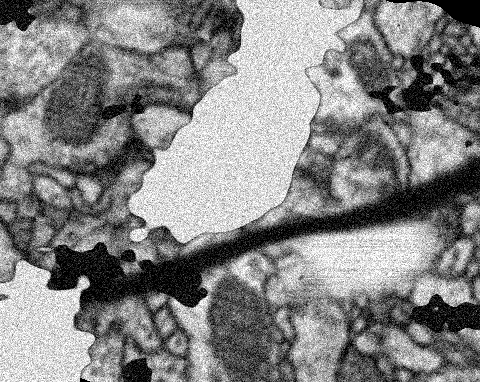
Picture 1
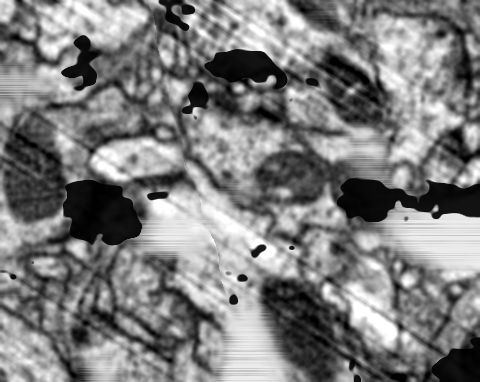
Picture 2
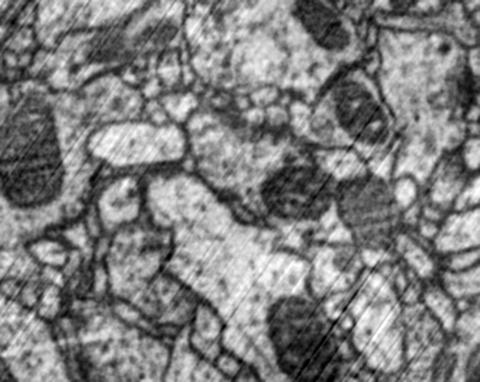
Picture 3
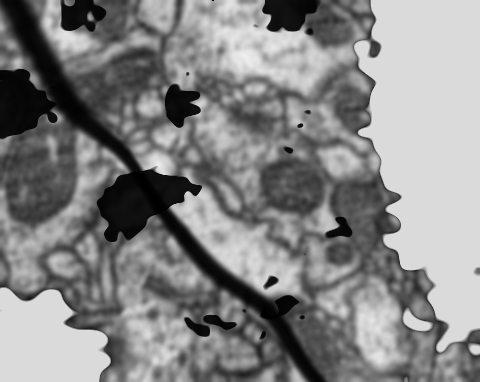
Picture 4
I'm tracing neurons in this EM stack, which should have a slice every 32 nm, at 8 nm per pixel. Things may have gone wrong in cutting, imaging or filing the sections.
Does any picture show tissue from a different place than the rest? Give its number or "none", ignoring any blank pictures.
none

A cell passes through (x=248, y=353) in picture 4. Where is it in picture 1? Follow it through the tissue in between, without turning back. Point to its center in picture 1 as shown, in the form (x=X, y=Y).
(x=126, y=307)

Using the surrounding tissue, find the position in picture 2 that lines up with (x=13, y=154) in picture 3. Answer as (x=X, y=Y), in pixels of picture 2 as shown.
(x=16, y=169)

